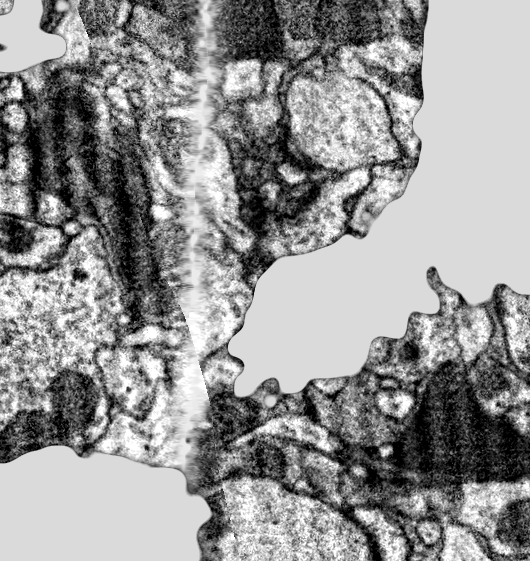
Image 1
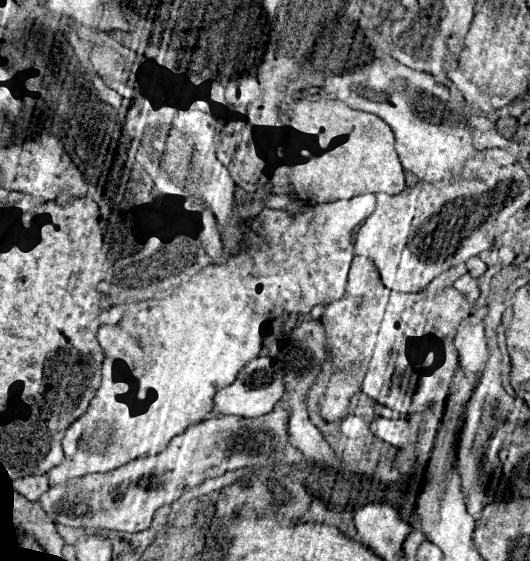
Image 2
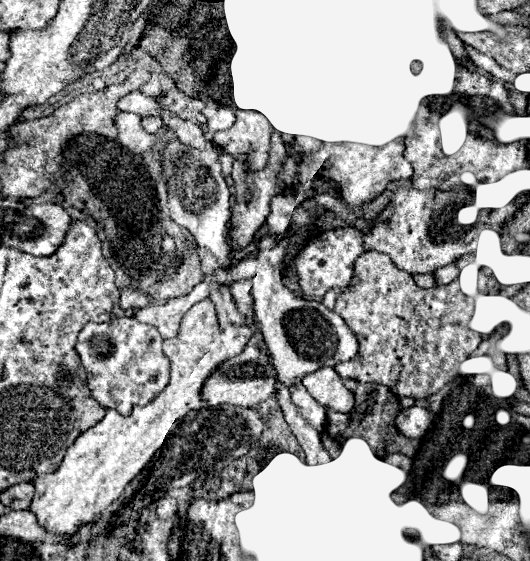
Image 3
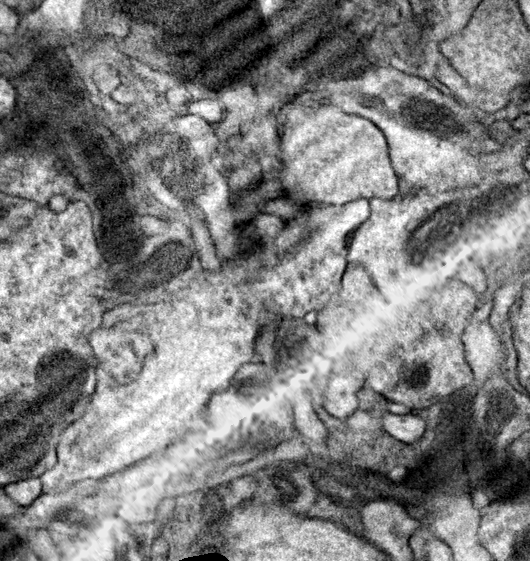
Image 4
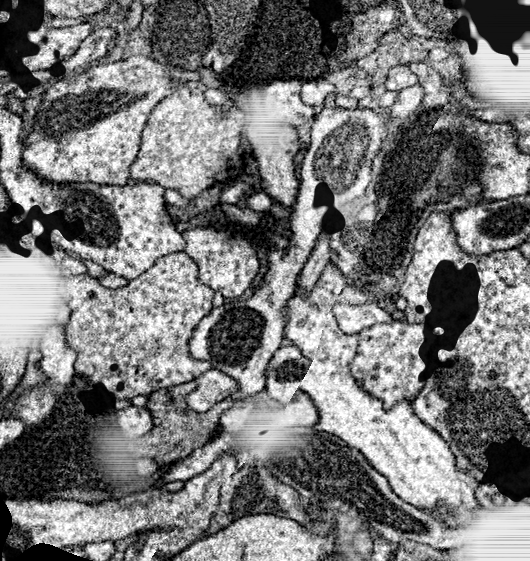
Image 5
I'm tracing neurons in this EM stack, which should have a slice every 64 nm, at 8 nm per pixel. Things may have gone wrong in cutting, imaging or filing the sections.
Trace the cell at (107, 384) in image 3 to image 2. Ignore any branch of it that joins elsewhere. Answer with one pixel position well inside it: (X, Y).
(117, 344)

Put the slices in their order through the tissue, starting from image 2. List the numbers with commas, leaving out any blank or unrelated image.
2, 4, 1, 5, 3

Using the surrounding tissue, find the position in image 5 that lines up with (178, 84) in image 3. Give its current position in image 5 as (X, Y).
(353, 59)

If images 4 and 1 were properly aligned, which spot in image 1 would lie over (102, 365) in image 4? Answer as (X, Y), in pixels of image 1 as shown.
(114, 390)

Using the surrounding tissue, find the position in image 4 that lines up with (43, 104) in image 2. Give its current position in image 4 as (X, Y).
(36, 109)

